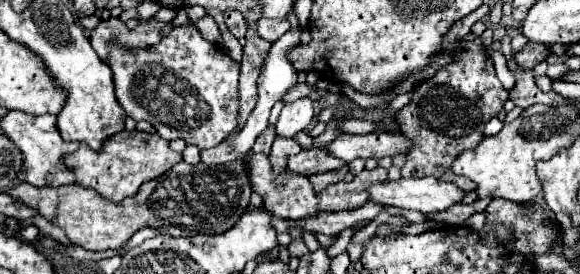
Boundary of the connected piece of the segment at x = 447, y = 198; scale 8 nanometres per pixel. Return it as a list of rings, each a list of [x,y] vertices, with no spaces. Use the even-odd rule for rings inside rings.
[[[434,176],[378,182],[368,186],[368,194],[372,202],[378,202],[382,206],[390,204],[398,208],[420,210],[426,214],[448,210],[464,196],[464,192],[456,184],[438,180]]]

